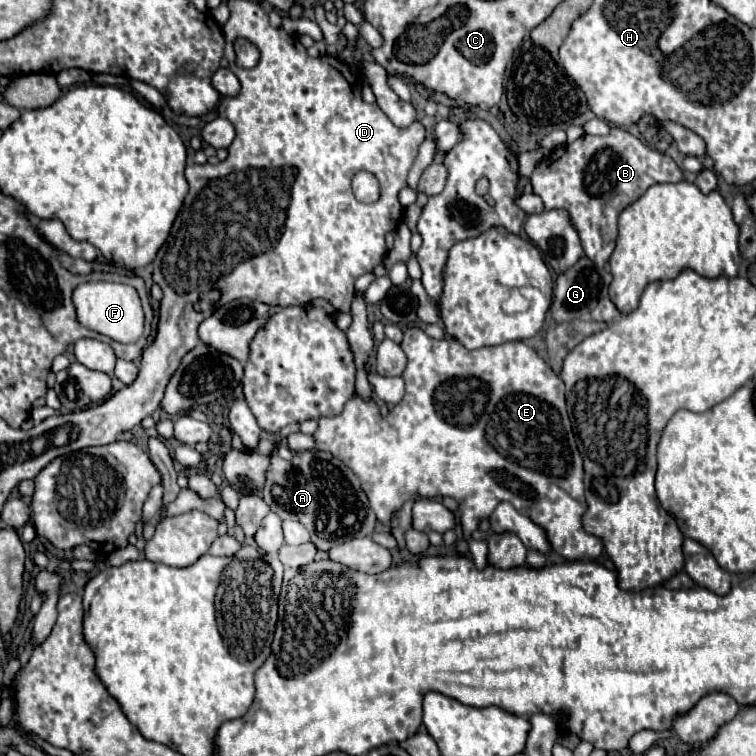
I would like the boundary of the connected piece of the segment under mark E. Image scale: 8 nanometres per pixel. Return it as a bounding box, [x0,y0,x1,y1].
[313,327,603,559]

